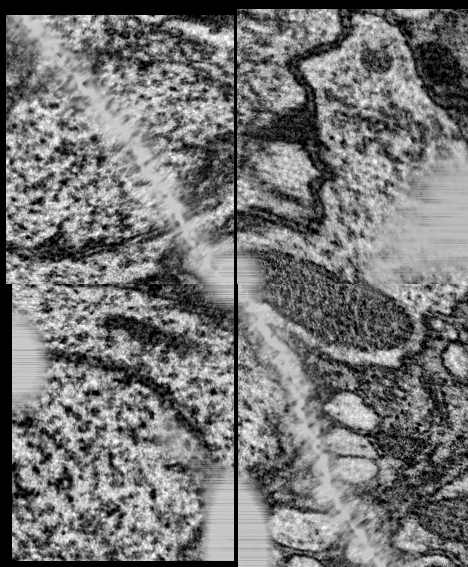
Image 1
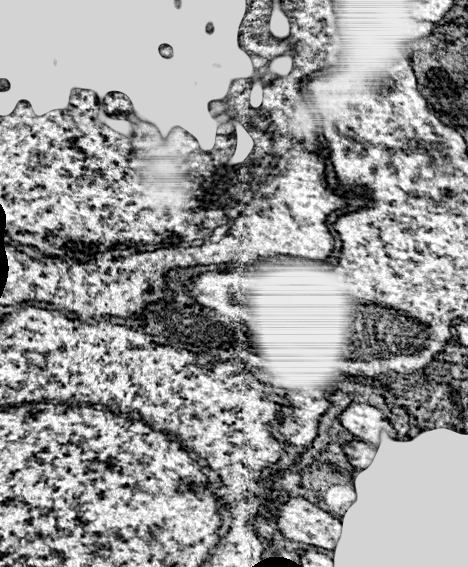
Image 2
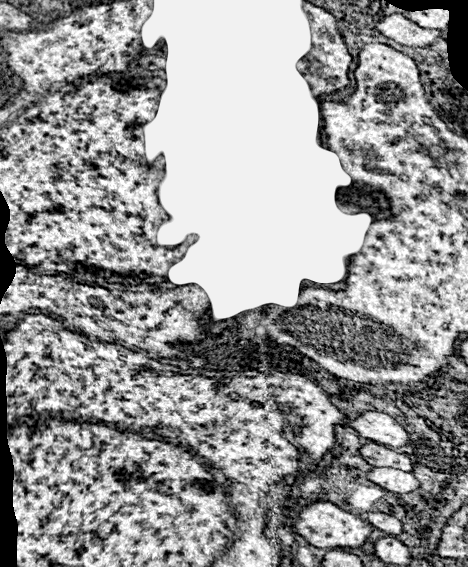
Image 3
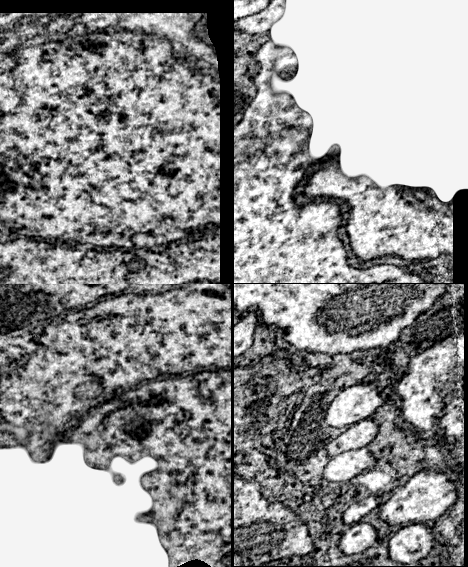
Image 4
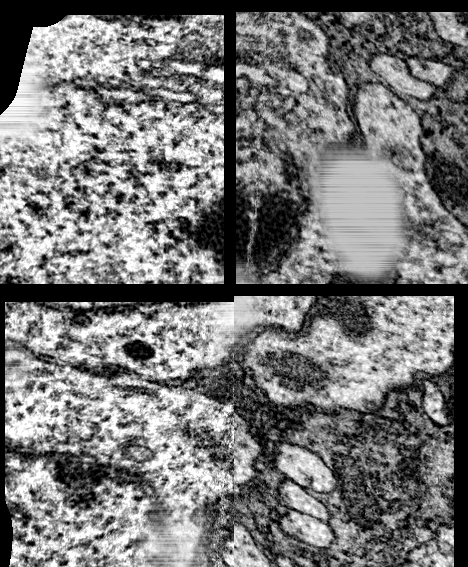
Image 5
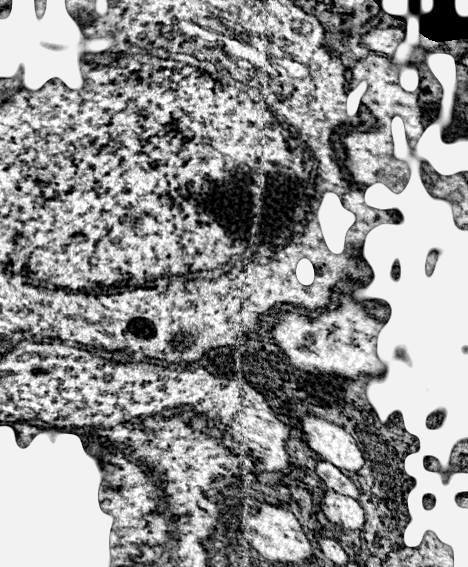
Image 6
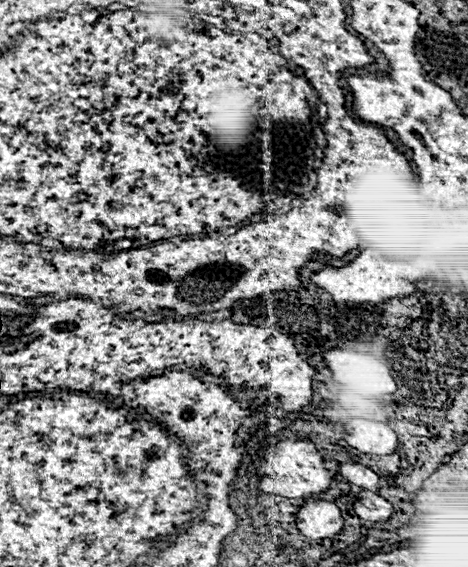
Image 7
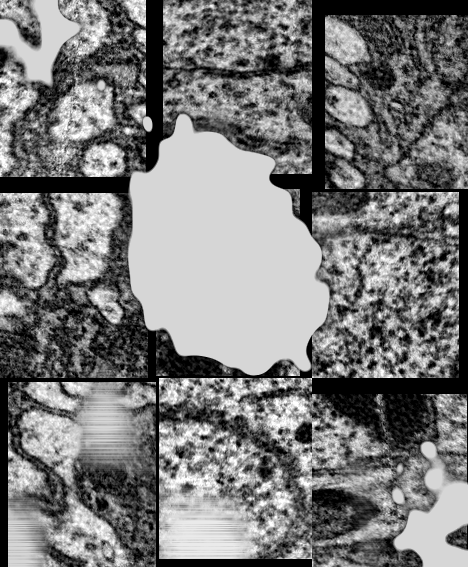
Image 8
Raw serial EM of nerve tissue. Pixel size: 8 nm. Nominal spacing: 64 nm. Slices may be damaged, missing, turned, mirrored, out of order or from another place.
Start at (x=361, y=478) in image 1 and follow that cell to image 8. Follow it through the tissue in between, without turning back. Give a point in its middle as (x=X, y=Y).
(x=349, y=106)

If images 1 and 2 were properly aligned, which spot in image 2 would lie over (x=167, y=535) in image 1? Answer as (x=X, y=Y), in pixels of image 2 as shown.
(x=187, y=561)

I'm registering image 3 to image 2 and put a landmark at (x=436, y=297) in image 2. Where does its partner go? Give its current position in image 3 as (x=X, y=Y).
(x=444, y=316)

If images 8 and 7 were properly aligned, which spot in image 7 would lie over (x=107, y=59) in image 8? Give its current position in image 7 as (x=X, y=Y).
(x=304, y=413)

